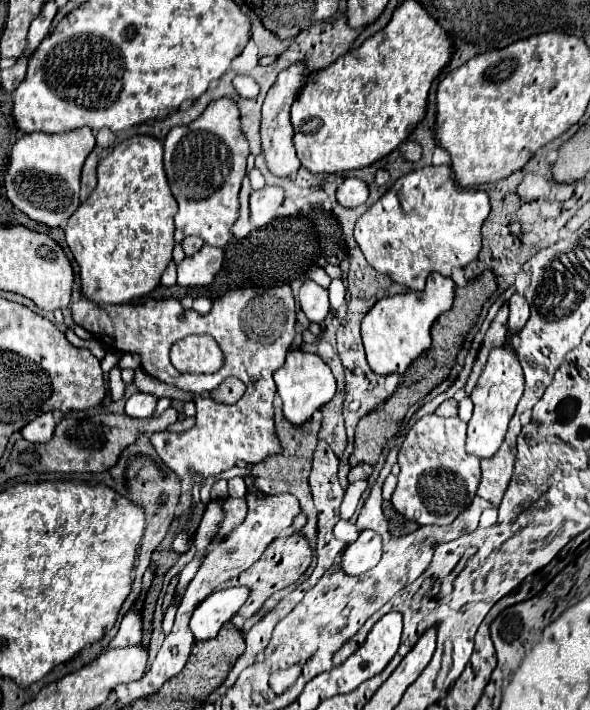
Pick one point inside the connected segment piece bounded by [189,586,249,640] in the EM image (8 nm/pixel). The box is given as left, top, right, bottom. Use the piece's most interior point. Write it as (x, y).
(220, 607)

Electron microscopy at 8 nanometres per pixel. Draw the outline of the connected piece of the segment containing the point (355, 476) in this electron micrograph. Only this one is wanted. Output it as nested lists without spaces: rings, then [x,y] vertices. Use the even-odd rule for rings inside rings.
[[[357,464],[355,468],[351,468],[349,472],[349,482],[355,482],[355,480],[367,480],[371,476],[373,468],[369,464]]]

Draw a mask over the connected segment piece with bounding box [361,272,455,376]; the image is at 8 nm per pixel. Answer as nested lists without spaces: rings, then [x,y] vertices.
[[[437,272],[429,274],[427,284],[421,292],[407,292],[389,298],[381,298],[363,318],[361,336],[367,352],[369,366],[375,374],[393,374],[405,372],[409,364],[421,356],[431,346],[431,324],[447,310],[451,310],[455,298],[455,282],[453,278],[441,276]]]

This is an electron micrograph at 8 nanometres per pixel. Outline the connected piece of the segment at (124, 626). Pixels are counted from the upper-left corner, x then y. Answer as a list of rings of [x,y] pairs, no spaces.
[[[133,606],[133,608],[125,614],[125,618],[123,618],[123,622],[121,622],[121,626],[119,626],[119,632],[117,632],[117,636],[111,640],[109,648],[135,646],[135,644],[141,642],[141,636],[143,636],[143,612],[141,612],[137,606]]]

